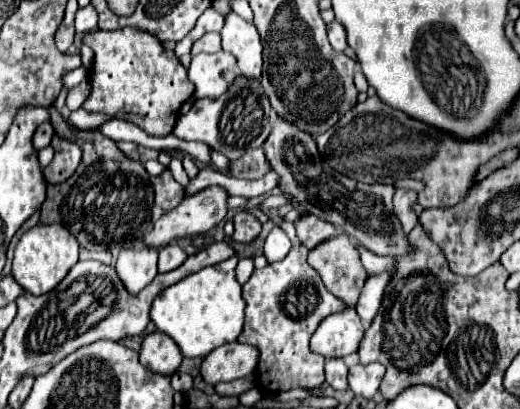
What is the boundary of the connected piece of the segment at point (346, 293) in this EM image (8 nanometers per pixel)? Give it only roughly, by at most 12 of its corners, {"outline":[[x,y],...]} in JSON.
{"outline":[[345,235],[309,251],[329,289],[355,307],[369,277]]}

